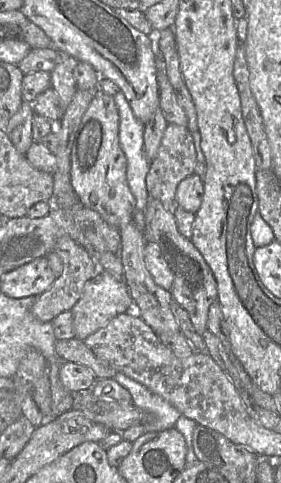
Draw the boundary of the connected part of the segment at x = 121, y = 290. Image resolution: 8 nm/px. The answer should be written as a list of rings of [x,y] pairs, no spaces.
[[[99,270],[85,284],[81,297],[71,309],[74,338],[84,341],[107,326],[114,317],[133,308],[134,302],[126,282]]]

